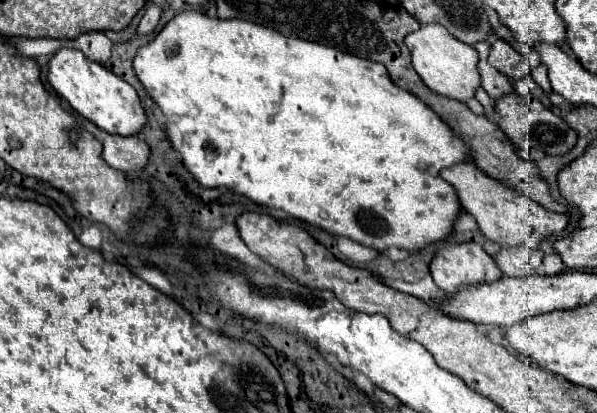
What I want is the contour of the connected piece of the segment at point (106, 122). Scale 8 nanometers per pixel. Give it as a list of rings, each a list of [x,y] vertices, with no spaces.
[[[59,48],[47,64],[47,82],[61,98],[69,102],[69,106],[77,114],[91,120],[93,124],[97,124],[101,130],[109,134],[131,136],[137,134],[147,122],[145,110],[141,106],[135,88],[125,80],[121,80],[119,76],[115,76],[105,66],[101,66],[99,62],[91,62],[81,50]]]

